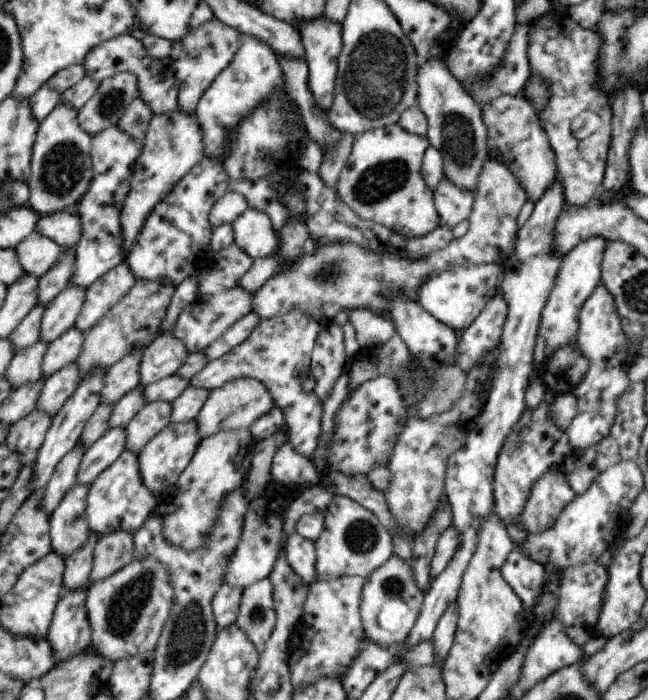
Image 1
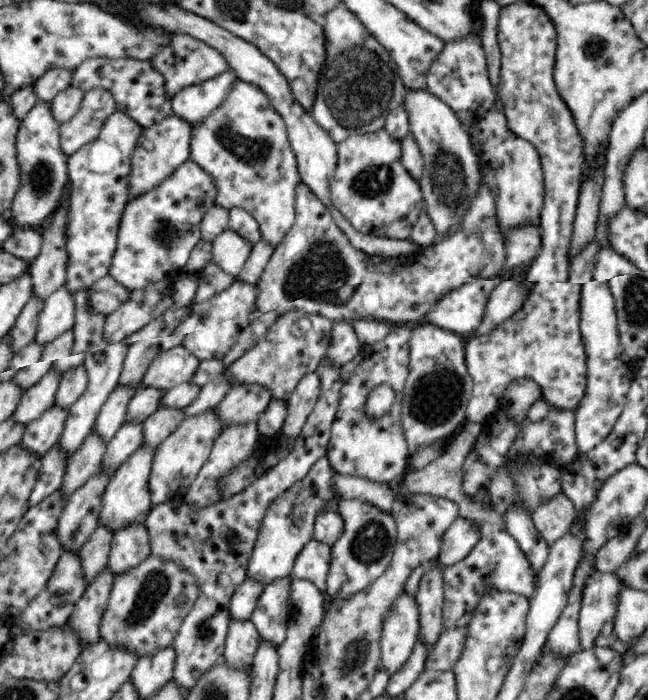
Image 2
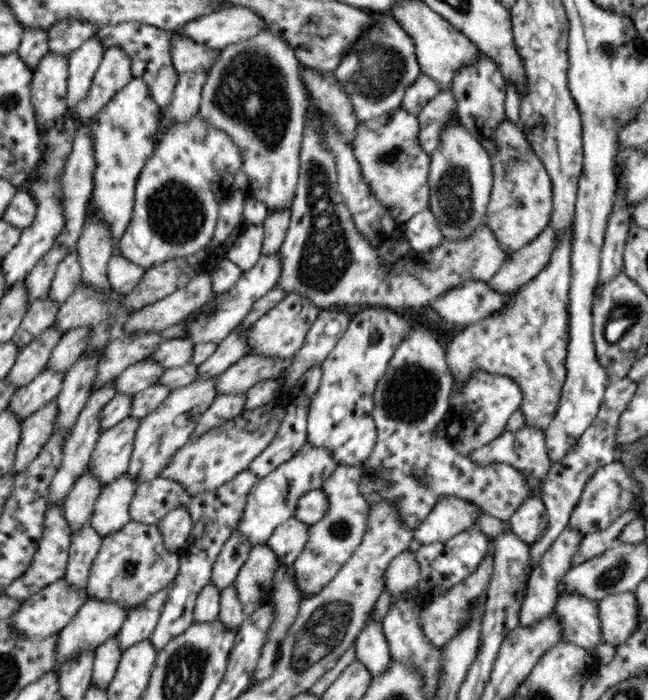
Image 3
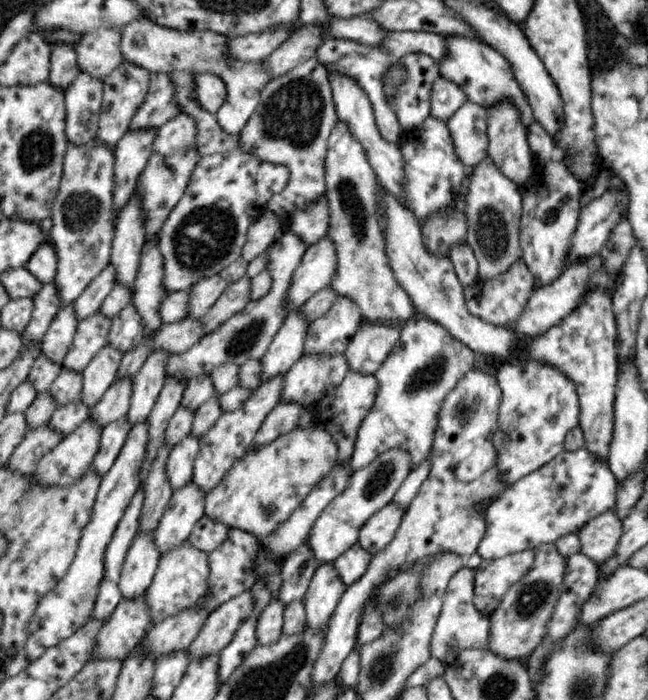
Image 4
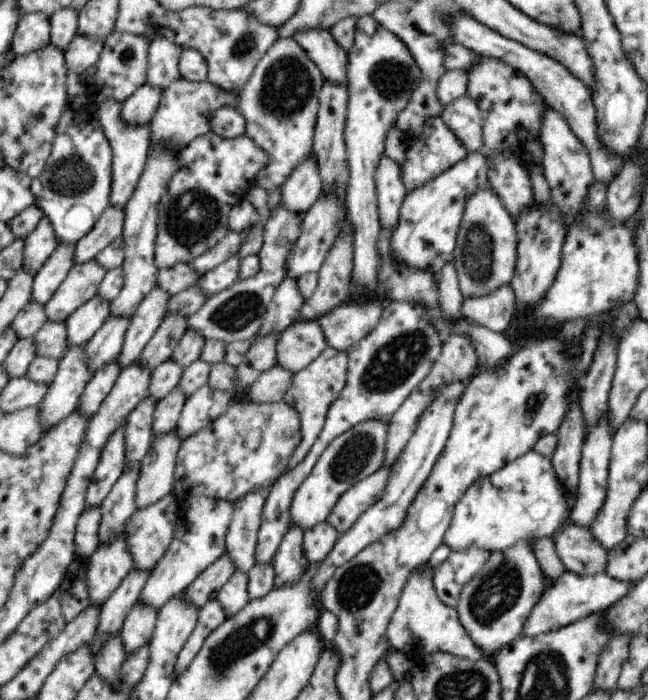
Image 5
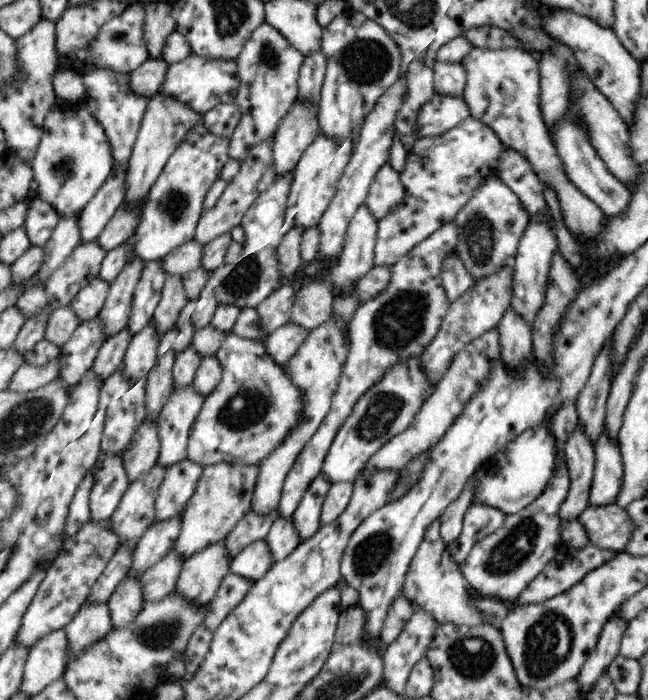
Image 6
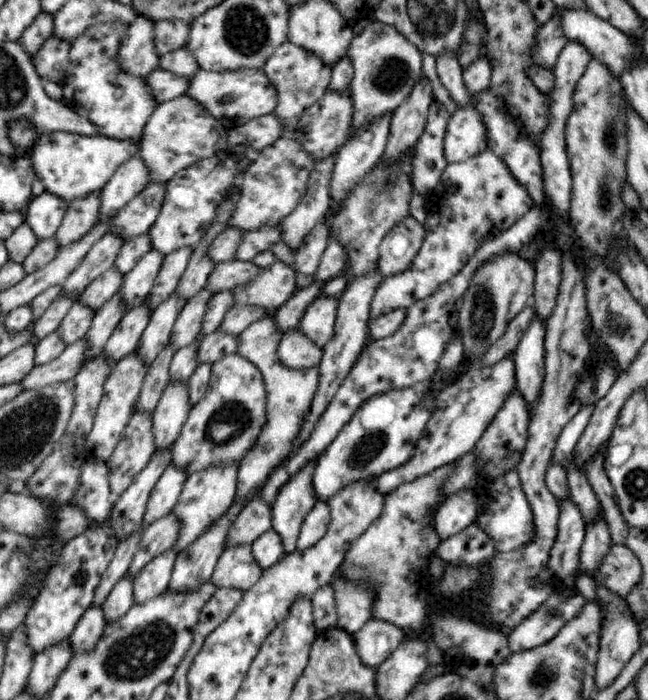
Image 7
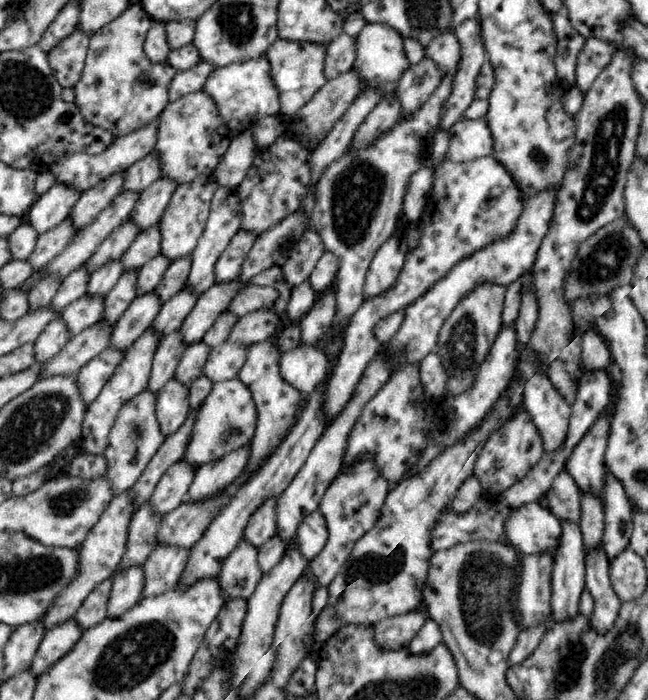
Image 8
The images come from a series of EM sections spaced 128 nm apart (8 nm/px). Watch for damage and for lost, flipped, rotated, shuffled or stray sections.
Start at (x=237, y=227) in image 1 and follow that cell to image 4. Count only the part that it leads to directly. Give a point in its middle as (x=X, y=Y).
(x=245, y=337)

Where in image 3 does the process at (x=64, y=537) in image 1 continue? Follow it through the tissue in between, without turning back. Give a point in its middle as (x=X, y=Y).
(x=82, y=440)

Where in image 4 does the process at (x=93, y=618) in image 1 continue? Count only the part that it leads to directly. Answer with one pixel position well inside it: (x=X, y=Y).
(x=181, y=583)

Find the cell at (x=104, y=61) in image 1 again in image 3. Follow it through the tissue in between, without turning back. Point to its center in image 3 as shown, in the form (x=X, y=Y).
(x=149, y=49)

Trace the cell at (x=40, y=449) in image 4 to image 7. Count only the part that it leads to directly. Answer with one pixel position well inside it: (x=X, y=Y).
(x=69, y=365)

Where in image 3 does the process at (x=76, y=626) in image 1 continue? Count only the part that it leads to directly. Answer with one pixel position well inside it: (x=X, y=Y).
(x=86, y=541)

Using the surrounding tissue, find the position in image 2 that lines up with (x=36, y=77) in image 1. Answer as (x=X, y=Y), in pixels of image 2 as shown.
(x=9, y=97)

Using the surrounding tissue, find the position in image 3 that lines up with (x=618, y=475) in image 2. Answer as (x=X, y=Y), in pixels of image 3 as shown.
(x=588, y=474)

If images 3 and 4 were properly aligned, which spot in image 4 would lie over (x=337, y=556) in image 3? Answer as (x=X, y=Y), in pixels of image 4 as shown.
(x=396, y=584)

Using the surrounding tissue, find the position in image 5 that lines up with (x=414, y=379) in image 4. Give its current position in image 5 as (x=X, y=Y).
(x=384, y=366)

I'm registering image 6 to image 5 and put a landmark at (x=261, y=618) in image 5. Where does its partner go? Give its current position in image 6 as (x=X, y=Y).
(x=278, y=590)

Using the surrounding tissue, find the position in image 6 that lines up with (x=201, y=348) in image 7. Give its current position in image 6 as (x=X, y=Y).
(x=206, y=334)

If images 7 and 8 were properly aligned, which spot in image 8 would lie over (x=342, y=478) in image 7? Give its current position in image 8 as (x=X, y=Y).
(x=341, y=487)

